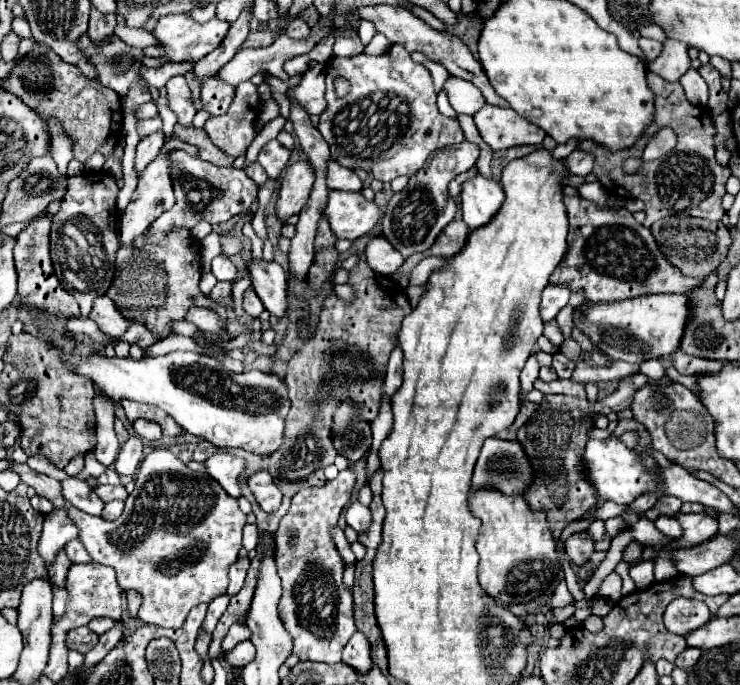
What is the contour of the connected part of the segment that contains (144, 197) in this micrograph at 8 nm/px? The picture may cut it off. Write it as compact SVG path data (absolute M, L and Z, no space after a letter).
M174 150L170 152L164 152L160 154L154 162L150 162L150 166L146 168L146 172L142 172L140 180L138 180L138 188L134 190L132 194L132 200L128 204L128 208L124 210L124 216L120 218L122 226L118 230L118 238L120 238L120 244L132 244L162 212L170 210L174 204L176 204L176 198L174 198L174 186L172 186L172 154Z

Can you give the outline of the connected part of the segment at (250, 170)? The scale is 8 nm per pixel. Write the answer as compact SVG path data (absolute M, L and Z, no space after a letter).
M258 162L248 164L248 166L246 166L246 174L248 174L258 186L262 186L262 184L266 182L266 178L268 178L268 176L266 176L266 170L264 170Z

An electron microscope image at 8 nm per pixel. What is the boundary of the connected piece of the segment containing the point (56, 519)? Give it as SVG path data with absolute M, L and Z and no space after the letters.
M64 508L52 510L50 514L44 516L44 528L38 540L38 554L42 556L46 568L54 564L64 544L74 538L78 538L78 526L72 522Z

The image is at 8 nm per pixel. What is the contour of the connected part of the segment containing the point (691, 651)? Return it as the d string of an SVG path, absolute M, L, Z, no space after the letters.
M686 648L680 656L678 656L678 660L674 662L678 668L692 668L694 664L696 664L696 660L700 658L700 654L702 654L702 650L698 650L698 648Z

